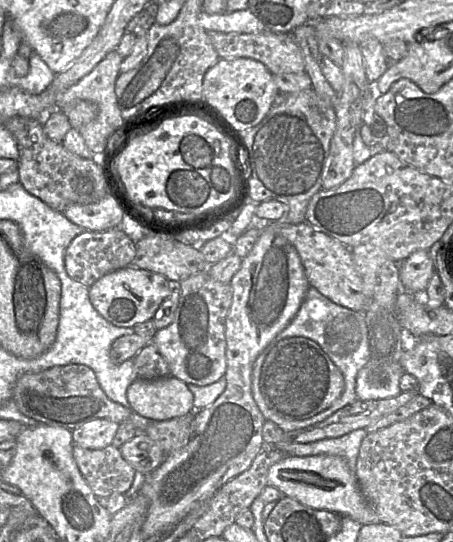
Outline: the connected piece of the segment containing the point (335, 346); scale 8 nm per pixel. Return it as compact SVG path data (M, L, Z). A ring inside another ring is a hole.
M311 286L307 290L306 296L294 318L275 337L273 342L278 342L289 337L305 337L315 341L340 369L344 377L345 386L342 394L330 407L311 418L305 420L286 420L280 417L267 406L260 390L261 368L265 357L273 346L272 344L268 345L256 358L253 364L251 384L252 396L265 420L274 422L285 433L306 429L320 423L338 410L356 401L358 399L355 391L356 377L359 370L364 367L370 359L368 330L363 312L357 312L338 305Z

